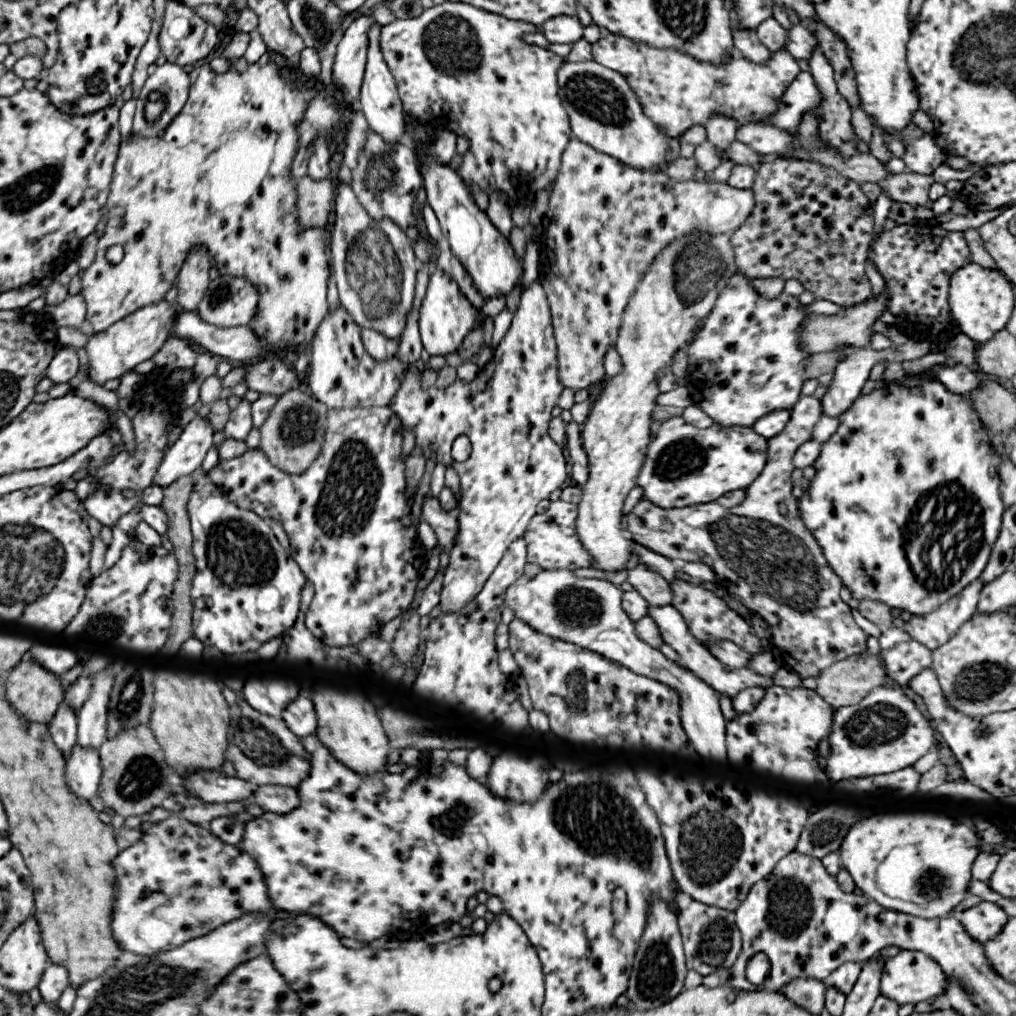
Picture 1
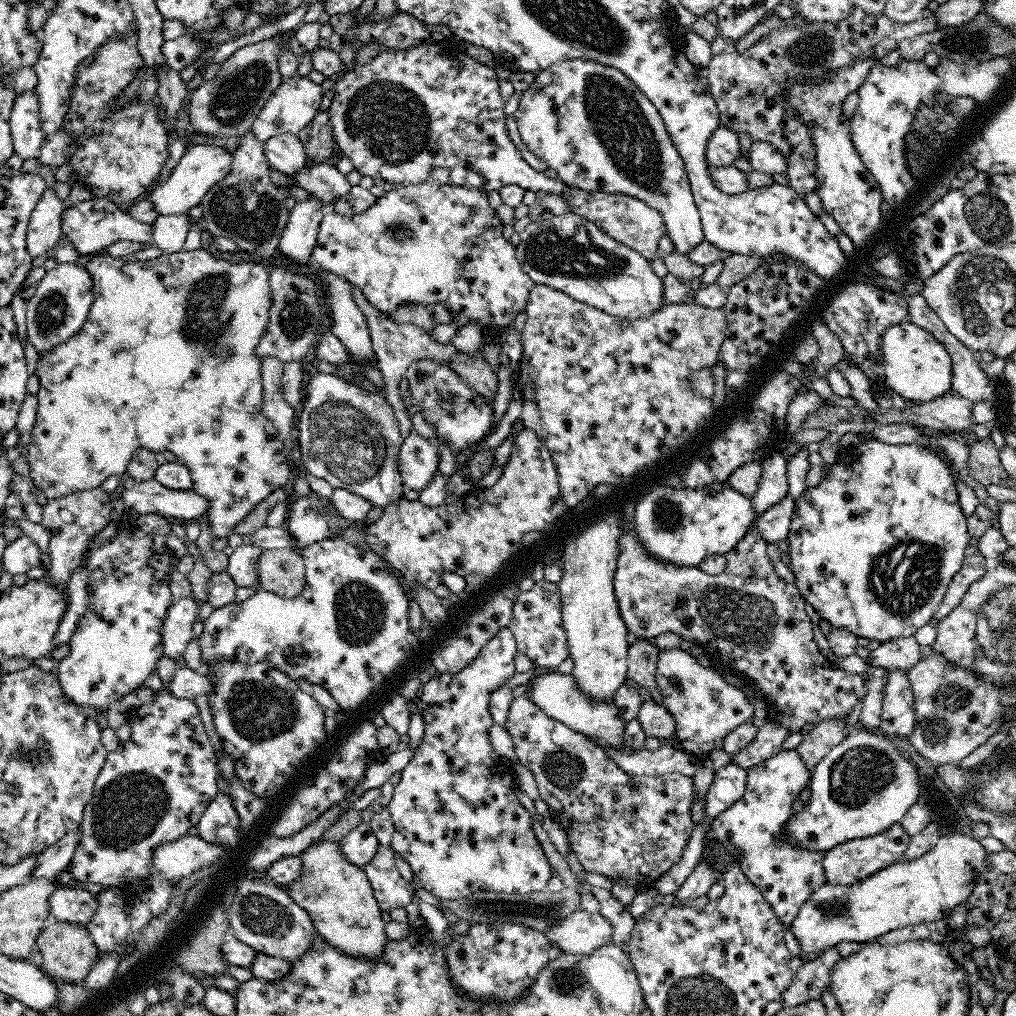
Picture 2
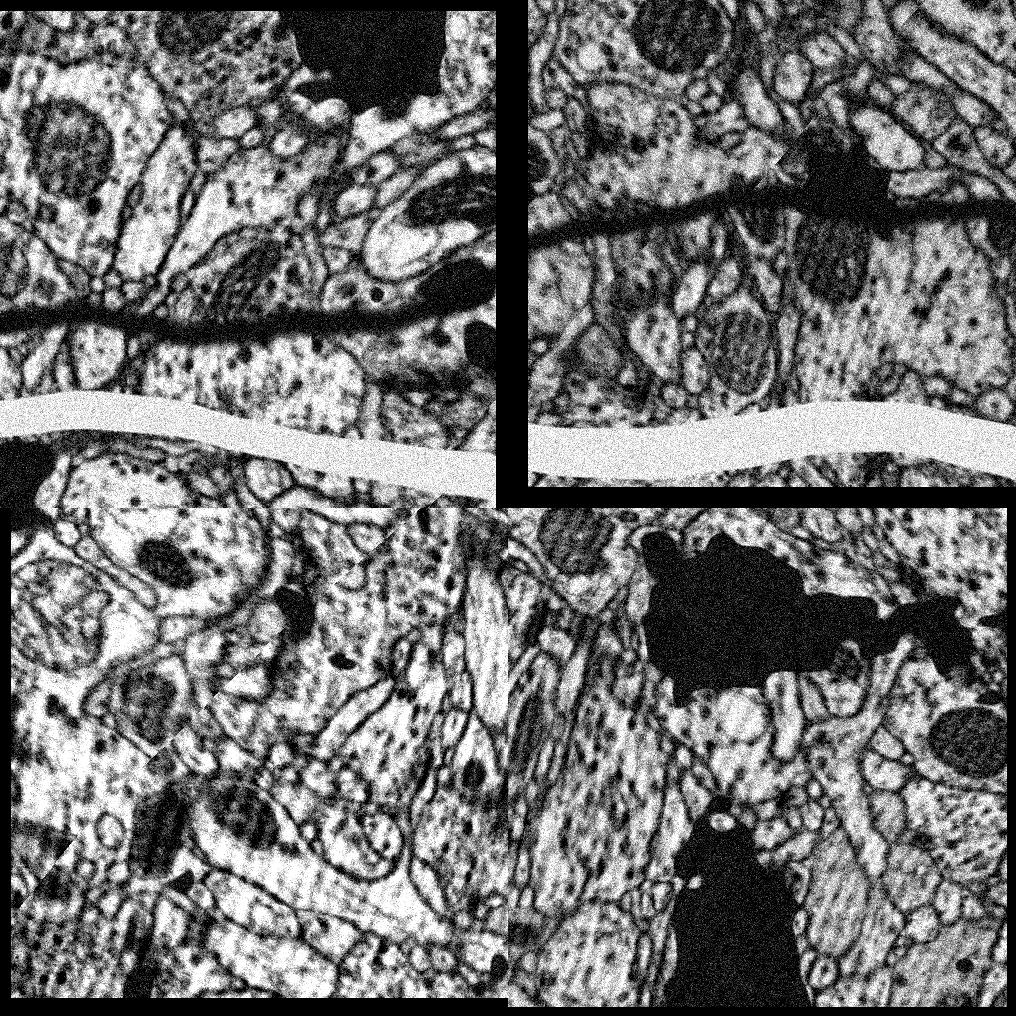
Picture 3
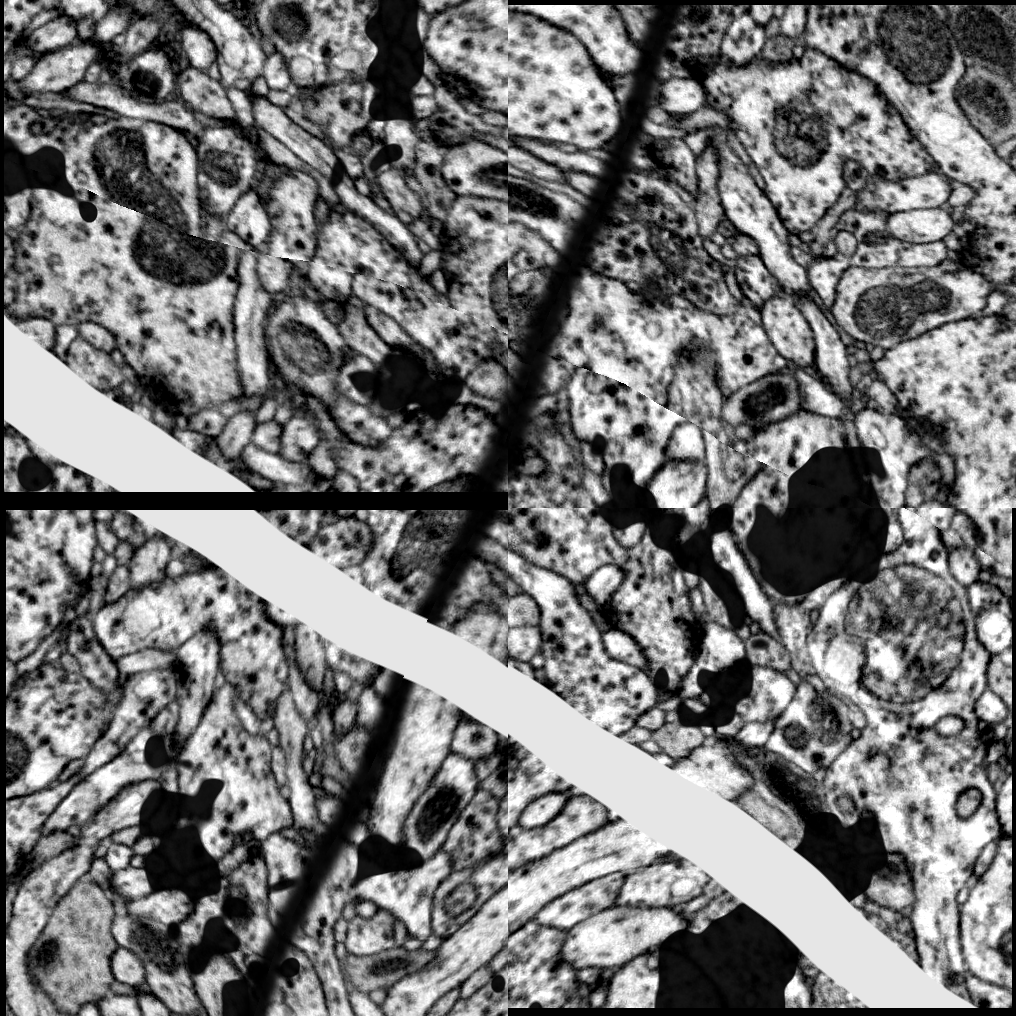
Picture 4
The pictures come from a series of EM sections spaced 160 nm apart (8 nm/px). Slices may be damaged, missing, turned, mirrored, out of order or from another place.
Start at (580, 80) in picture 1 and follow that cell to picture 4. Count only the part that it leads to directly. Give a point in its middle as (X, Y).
(478, 170)

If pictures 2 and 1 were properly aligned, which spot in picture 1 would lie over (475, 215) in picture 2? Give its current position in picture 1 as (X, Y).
(522, 44)

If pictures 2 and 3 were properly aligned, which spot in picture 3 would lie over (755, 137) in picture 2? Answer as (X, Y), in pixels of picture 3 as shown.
(270, 88)

